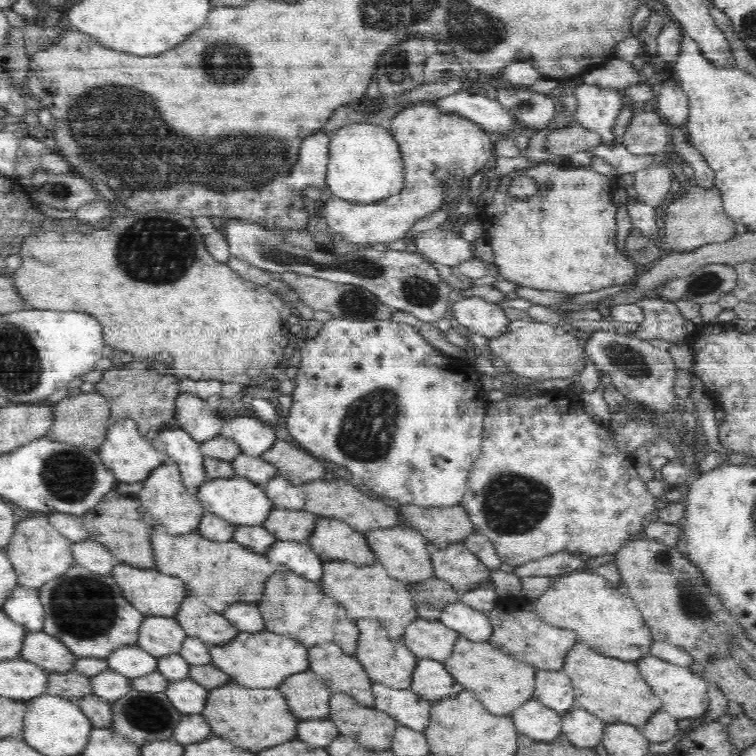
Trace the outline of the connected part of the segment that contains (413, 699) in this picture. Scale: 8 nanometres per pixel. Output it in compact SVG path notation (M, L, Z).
M373 683L374 707L395 718L400 725L423 732L430 722L431 701L424 700L410 688L396 690Z

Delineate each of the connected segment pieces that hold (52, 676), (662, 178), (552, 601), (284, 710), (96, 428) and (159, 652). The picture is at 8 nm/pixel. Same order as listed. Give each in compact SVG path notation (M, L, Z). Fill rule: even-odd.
M74 670L67 673L51 672L48 675L45 694L72 700L92 695L91 678Z
M650 166L650 168L638 170L638 172L634 173L634 182L632 184L638 193L637 201L658 208L666 200L668 192L672 188L672 178L673 172L665 166Z
M593 570L574 571L555 578L533 605L546 624L574 630L580 643L608 657L635 662L648 655L654 642L634 599L629 594L620 593Z
M228 684L210 690L202 716L216 736L224 736L234 746L244 746L244 750L250 752L258 752L294 738L298 726L298 718L290 714L288 704L278 690L244 688L240 684Z
M96 390L91 391L89 394L83 392L78 396L68 396L64 400L60 400L60 404L56 404L53 410L53 425L46 434L46 437L52 441L97 450L104 442L106 433L112 426L112 421L109 417L110 402Z
M147 615L140 625L136 644L158 658L178 653L188 637L173 616Z

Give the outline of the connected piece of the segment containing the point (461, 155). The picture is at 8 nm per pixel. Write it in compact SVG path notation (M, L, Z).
M426 102L405 106L396 112L392 112L392 122L388 132L399 144L404 165L404 188L399 194L386 198L384 201L372 202L370 204L360 204L352 201L344 201L337 197L332 197L328 202L320 202L316 208L316 213L326 220L328 230L341 236L341 240L351 244L352 247L370 247L370 244L384 242L386 244L405 238L405 234L426 214L438 211L442 207L443 200L448 196L450 190L445 190L441 183L443 180L434 177L434 172L443 168L455 174L451 179L456 192L459 191L458 180L462 177L472 176L476 172L485 169L490 171L491 162L496 156L495 137L488 132L484 132L481 126L474 124L471 120L462 115L448 113L436 107L427 105Z

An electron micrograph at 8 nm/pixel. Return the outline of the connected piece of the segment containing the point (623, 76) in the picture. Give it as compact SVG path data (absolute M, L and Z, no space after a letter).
M612 56L600 65L600 68L594 71L586 71L585 81L590 86L599 86L600 88L618 88L624 89L627 86L646 82L642 72L635 71L630 62L620 61Z

